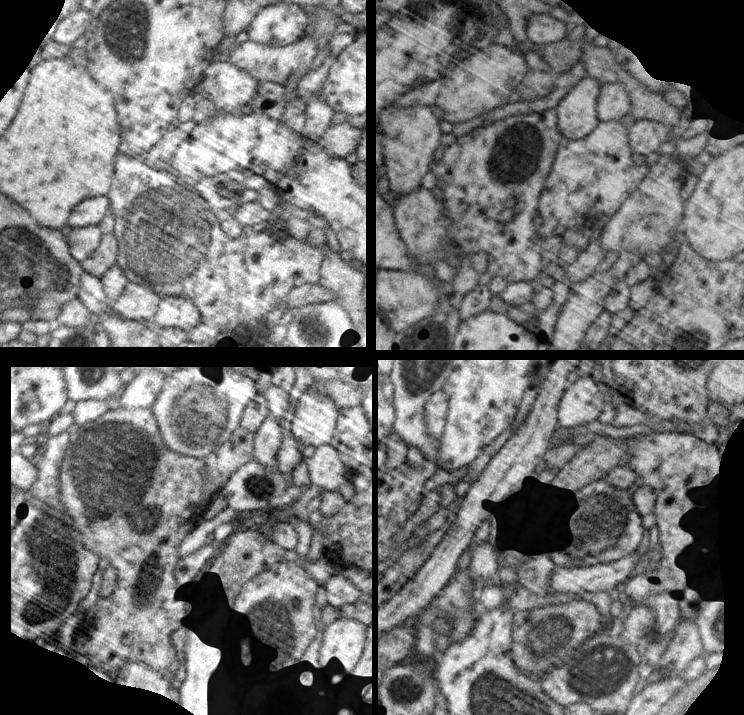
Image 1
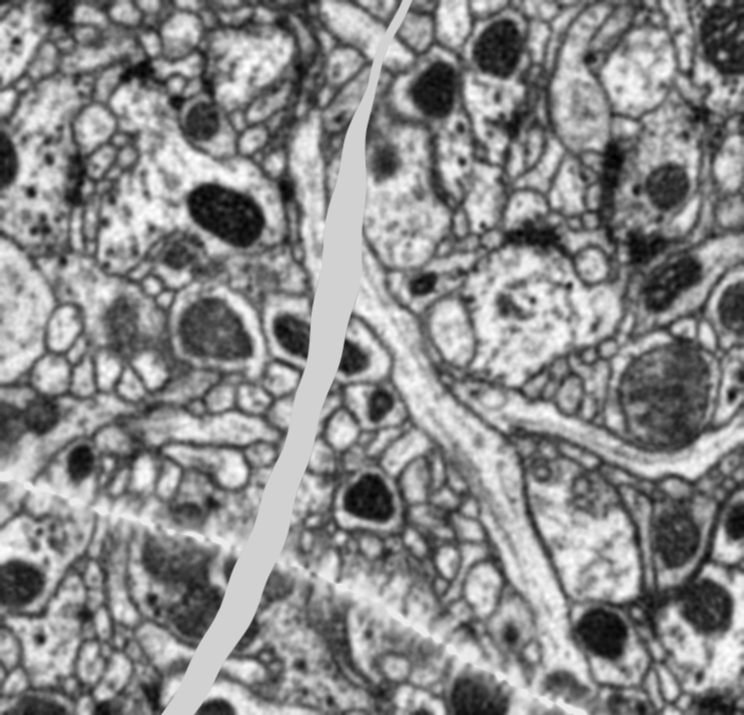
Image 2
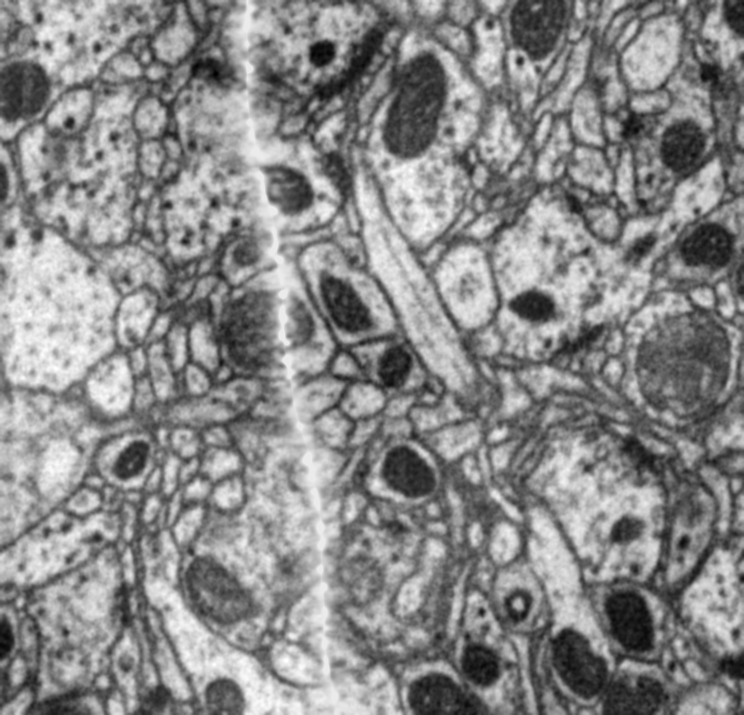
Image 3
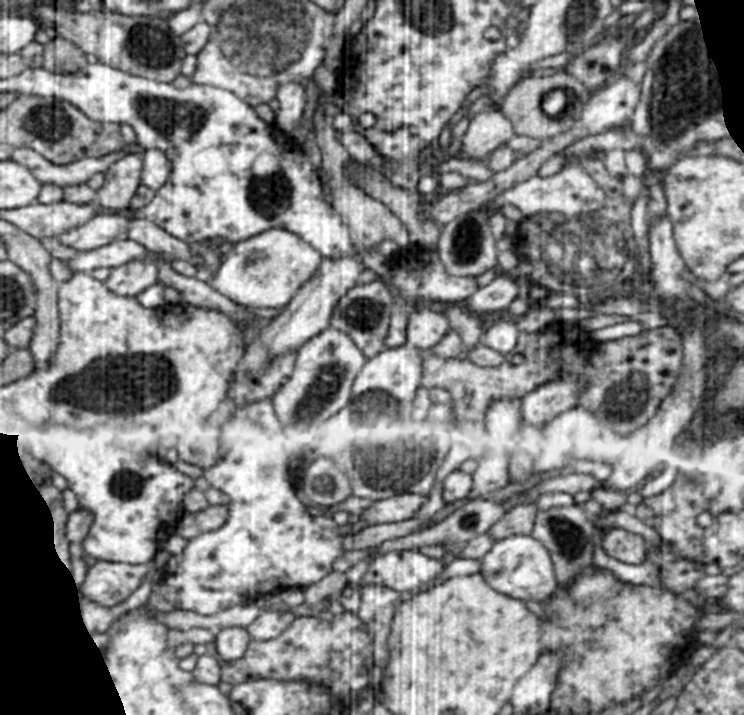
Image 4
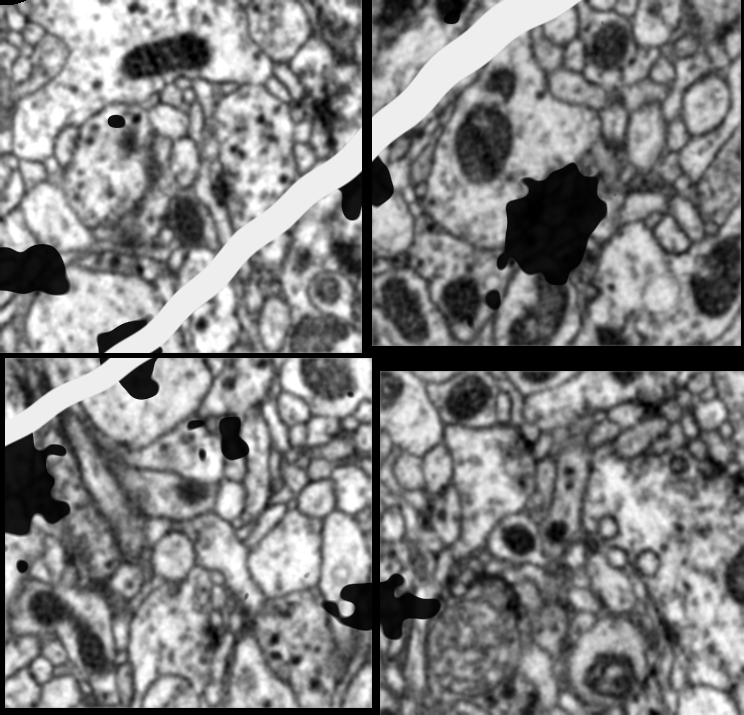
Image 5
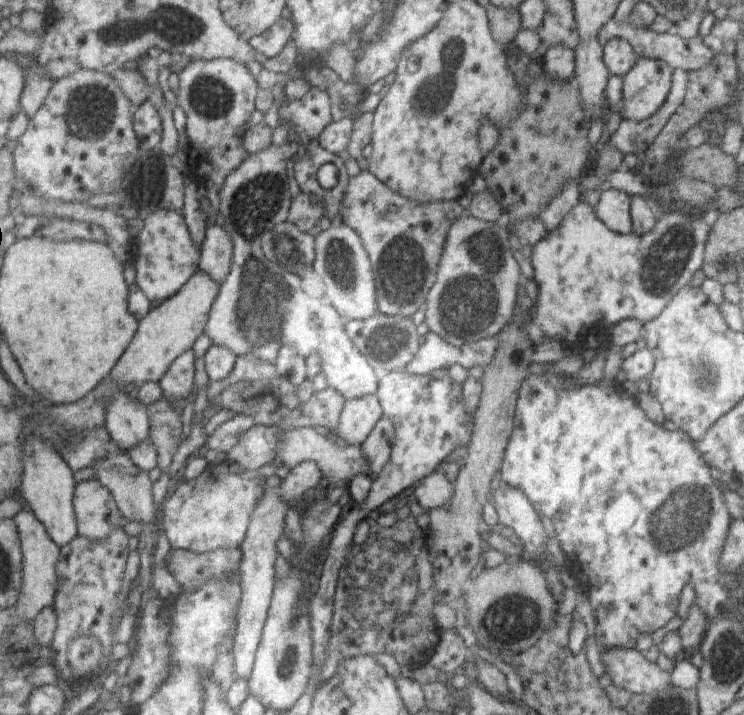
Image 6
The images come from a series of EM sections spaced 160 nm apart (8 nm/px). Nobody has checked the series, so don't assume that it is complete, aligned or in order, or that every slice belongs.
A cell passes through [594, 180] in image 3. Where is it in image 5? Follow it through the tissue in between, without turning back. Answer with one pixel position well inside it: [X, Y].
[678, 207]

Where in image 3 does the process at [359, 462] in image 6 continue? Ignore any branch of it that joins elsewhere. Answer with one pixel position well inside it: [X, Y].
[216, 464]

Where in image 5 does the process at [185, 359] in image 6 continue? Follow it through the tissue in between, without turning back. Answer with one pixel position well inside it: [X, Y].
[254, 435]

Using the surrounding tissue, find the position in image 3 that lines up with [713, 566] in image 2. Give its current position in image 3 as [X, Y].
[718, 536]

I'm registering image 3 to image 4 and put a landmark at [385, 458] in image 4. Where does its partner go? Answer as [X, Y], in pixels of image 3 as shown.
[260, 319]

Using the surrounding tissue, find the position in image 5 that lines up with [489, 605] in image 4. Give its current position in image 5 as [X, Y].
[161, 403]

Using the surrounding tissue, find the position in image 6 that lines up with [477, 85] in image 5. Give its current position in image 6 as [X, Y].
[418, 50]

